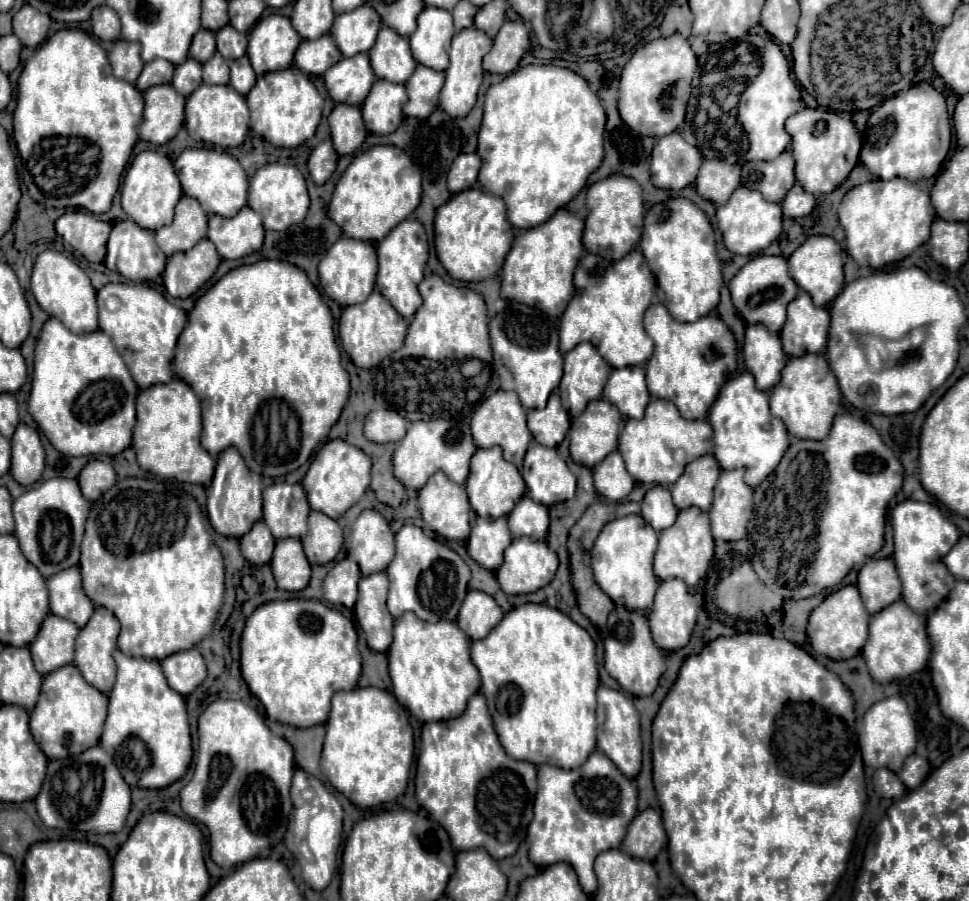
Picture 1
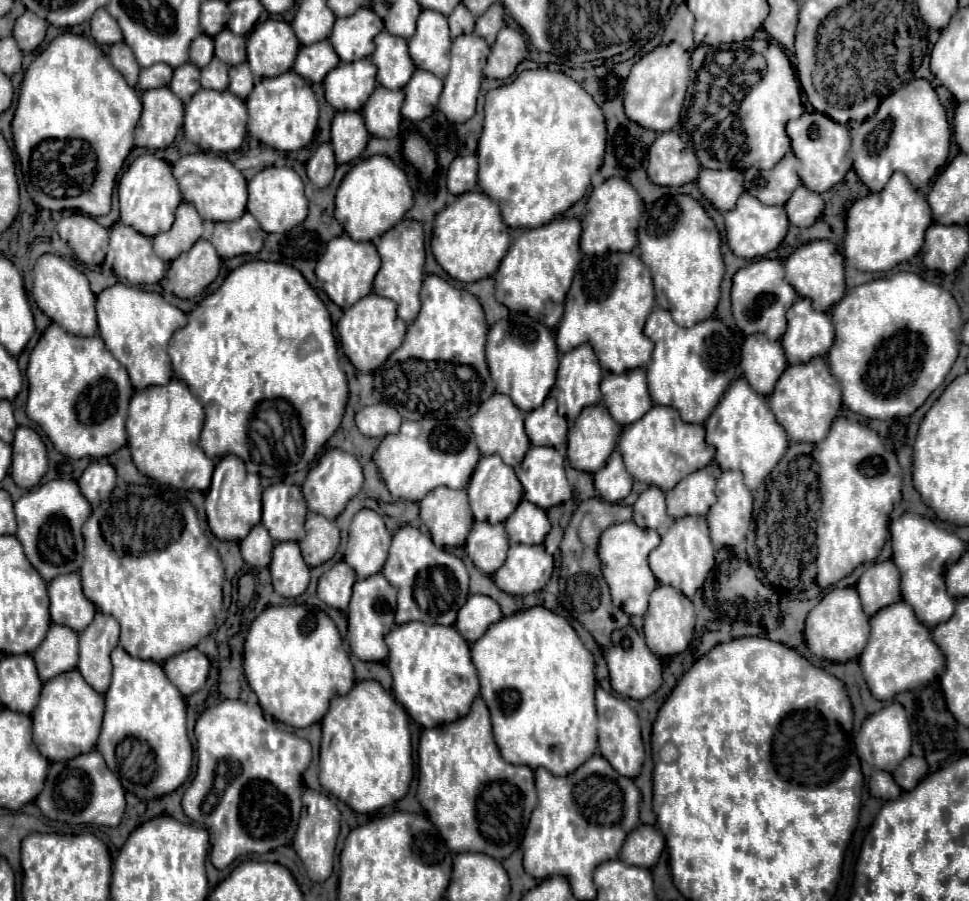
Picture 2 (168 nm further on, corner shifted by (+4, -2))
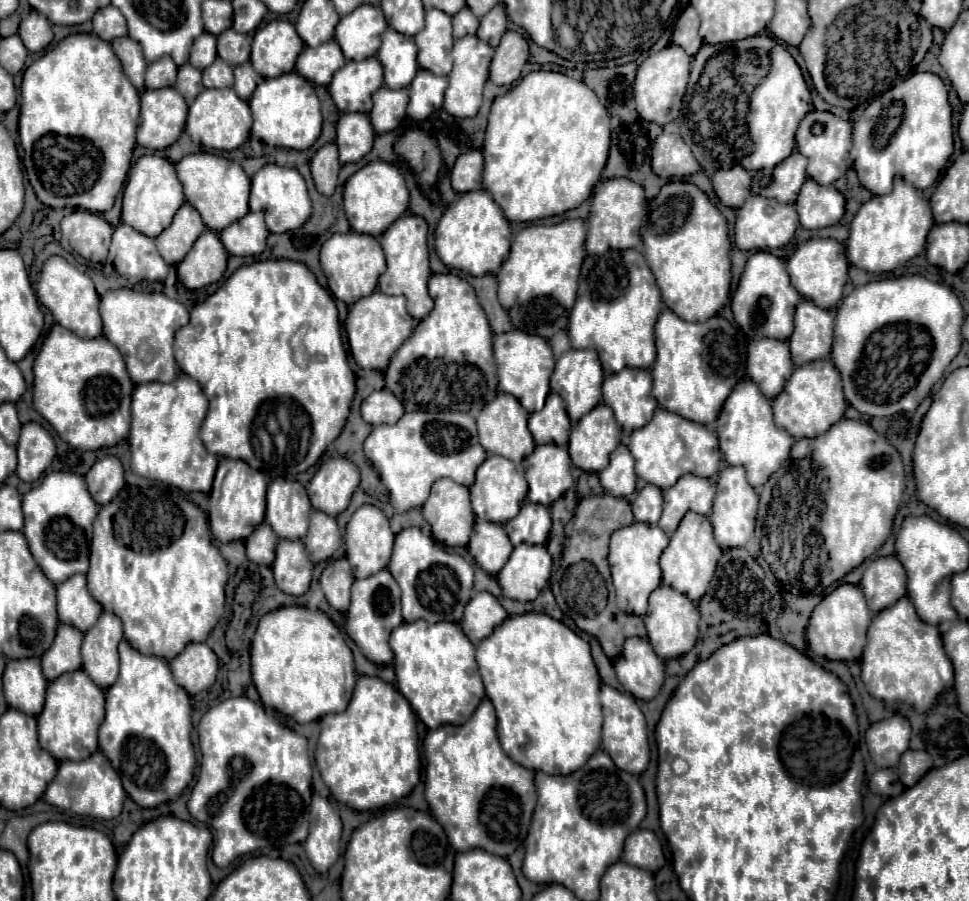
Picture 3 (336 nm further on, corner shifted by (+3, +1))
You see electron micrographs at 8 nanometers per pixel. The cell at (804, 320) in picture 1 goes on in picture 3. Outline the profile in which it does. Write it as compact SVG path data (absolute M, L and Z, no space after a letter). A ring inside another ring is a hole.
M802 300L794 316L794 332L788 338L792 362L802 366L810 360L828 358L832 346L834 316L830 310L818 308L812 300Z

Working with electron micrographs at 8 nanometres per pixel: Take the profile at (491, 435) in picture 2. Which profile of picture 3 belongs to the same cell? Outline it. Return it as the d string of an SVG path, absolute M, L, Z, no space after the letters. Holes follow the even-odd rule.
M496 394L496 398L492 402L488 402L480 416L476 418L478 424L478 438L480 444L484 446L484 450L488 454L498 454L504 458L510 458L514 464L522 464L522 460L526 456L530 456L530 452L534 450L534 438L530 436L530 430L526 426L528 422L528 412L518 404L518 400L514 400L514 396L510 394Z

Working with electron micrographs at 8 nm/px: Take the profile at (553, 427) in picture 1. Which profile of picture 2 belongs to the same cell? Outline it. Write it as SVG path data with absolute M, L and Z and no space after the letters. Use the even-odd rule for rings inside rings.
M547 397L539 409L525 417L525 433L531 445L559 449L567 441L567 421L557 413L557 401L553 397Z

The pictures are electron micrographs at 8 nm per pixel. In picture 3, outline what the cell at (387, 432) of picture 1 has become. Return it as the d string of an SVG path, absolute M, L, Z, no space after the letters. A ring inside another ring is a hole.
M378 390L372 392L360 406L360 416L364 422L378 426L378 424L396 424L404 414L402 404L398 404L392 392Z

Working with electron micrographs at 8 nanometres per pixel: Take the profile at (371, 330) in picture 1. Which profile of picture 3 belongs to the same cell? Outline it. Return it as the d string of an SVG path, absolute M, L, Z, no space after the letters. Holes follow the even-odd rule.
M372 292L370 296L358 300L350 310L344 322L350 352L356 364L364 370L384 370L390 362L390 356L402 346L406 336L410 336L414 328L414 318L406 312L404 296L388 296L382 292Z

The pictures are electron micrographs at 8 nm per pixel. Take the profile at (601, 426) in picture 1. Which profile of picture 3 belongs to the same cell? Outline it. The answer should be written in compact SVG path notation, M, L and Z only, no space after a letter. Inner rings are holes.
M598 404L582 416L570 434L568 452L572 464L586 472L600 472L608 464L610 452L620 444L622 428L614 420L610 406Z

